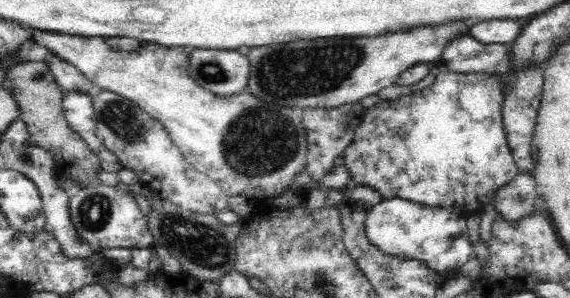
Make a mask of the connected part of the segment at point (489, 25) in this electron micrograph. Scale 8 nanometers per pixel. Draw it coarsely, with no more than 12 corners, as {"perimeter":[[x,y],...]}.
{"perimeter":[[515,19],[473,22],[482,43],[512,44],[522,33]]}

